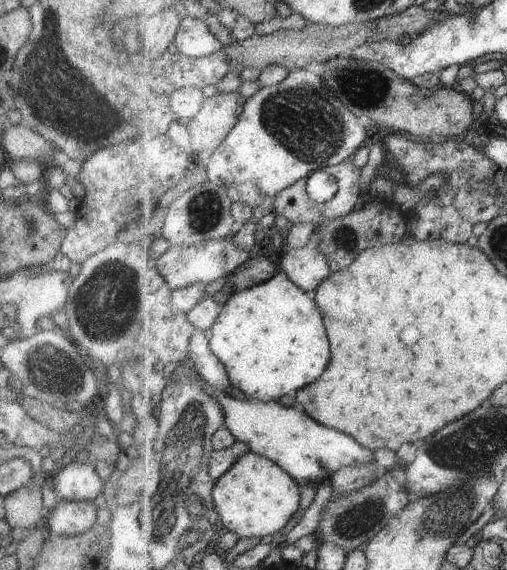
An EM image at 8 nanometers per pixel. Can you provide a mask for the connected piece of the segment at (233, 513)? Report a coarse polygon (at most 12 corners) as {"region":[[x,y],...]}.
{"region":[[252,451],[217,480],[215,510],[273,540],[300,509],[299,483]]}

